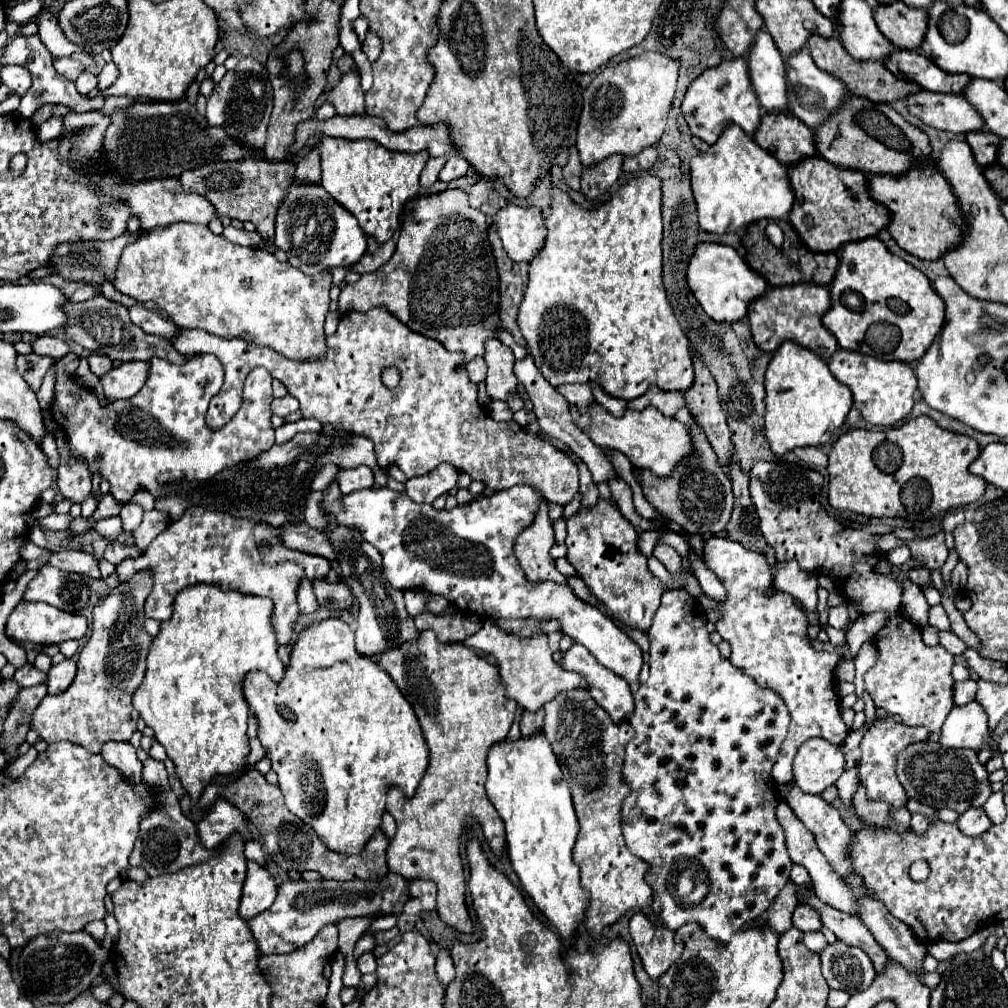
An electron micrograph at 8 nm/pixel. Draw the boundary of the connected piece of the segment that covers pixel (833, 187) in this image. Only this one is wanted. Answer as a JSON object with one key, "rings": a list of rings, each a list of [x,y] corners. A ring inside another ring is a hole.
{"rings":[[[821,157],[805,159],[801,167],[793,167],[789,171],[791,187],[795,193],[795,207],[791,211],[791,225],[805,241],[805,245],[815,253],[835,253],[843,245],[867,237],[875,237],[881,229],[889,225],[889,209],[885,205],[873,201],[865,175],[857,175],[857,171],[841,171],[831,163],[825,163]],[[803,217],[813,217],[813,229],[807,229]]]}

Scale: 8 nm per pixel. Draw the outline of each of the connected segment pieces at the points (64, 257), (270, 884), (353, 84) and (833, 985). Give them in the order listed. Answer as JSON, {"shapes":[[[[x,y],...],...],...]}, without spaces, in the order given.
{"shapes":[[[[123,233],[117,239],[111,241],[77,241],[77,243],[59,243],[55,247],[55,253],[51,255],[47,269],[51,271],[51,275],[57,275],[61,279],[67,281],[85,281],[85,283],[95,283],[95,285],[103,285],[105,281],[113,283],[115,281],[115,271],[119,265],[119,257],[125,249],[125,245],[135,243],[135,239],[139,239],[139,233]]],[[[247,861],[245,887],[239,905],[241,919],[251,919],[253,915],[265,911],[273,905],[277,897],[277,883],[275,877],[261,865]]],[[[347,71],[333,85],[333,89],[329,91],[327,101],[331,105],[335,105],[337,115],[357,115],[357,113],[365,113],[363,95],[365,93],[363,93],[363,89],[359,85],[357,71]]],[[[841,941],[827,945],[821,953],[821,963],[830,989],[853,991],[853,994],[867,989],[875,979],[871,959],[859,947],[849,947]]]]}

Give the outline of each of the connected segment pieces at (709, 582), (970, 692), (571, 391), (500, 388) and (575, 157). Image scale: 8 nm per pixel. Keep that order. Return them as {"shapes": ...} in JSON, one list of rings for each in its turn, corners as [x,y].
{"shapes":[[[[689,545],[689,565],[693,567],[693,575],[699,579],[699,585],[701,585],[701,589],[709,595],[709,597],[713,597],[713,599],[723,599],[725,597],[725,587],[721,585],[721,581],[715,577],[715,573],[711,573],[701,560],[696,557],[694,552],[691,550]]],[[[969,679],[969,681],[963,681],[963,683],[955,683],[955,705],[965,705],[965,703],[971,703],[975,701],[975,695],[977,695],[977,681]]],[[[577,383],[577,385],[559,385],[555,387],[569,403],[577,405],[577,407],[587,407],[589,403],[593,403],[593,395],[591,395],[591,387],[585,383]]],[[[487,339],[483,359],[487,363],[487,393],[493,399],[505,401],[507,395],[517,389],[517,379],[513,375],[513,351],[499,339]]],[[[569,147],[569,159],[567,165],[563,167],[563,179],[571,189],[579,189],[579,179],[581,179],[581,161],[579,161],[579,153],[577,147]]]]}

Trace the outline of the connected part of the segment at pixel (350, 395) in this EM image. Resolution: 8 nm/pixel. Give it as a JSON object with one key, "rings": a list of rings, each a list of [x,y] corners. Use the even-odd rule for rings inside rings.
{"rings":[[[371,307],[367,313],[359,313],[359,311],[345,313],[339,321],[335,335],[327,337],[325,359],[313,363],[297,363],[285,359],[283,355],[277,355],[269,347],[253,347],[243,339],[221,339],[201,329],[179,329],[177,339],[173,339],[173,345],[183,355],[211,353],[225,367],[225,383],[221,391],[211,399],[205,415],[205,421],[213,431],[225,427],[225,423],[229,423],[233,415],[239,411],[243,381],[249,371],[261,365],[271,373],[273,379],[279,379],[289,389],[289,393],[299,401],[303,419],[317,419],[321,425],[331,425],[333,429],[339,431],[351,431],[355,435],[369,437],[375,445],[377,463],[387,469],[389,461],[393,461],[409,479],[427,475],[439,463],[449,461],[459,471],[469,473],[471,479],[489,485],[489,489],[493,491],[513,487],[515,483],[527,483],[531,487],[537,487],[549,503],[567,505],[579,489],[577,465],[571,459],[567,459],[557,447],[553,447],[547,441],[541,441],[535,435],[525,433],[525,429],[515,421],[499,423],[491,419],[489,413],[477,403],[477,385],[469,381],[465,369],[461,371],[457,369],[457,365],[465,363],[465,353],[463,355],[461,351],[451,353],[445,347],[441,347],[439,341],[429,339],[425,335],[417,335],[405,323],[397,321],[395,315],[391,315],[385,307]],[[389,365],[395,365],[401,371],[401,381],[395,389],[385,389],[385,385],[381,383],[381,371]]]}

